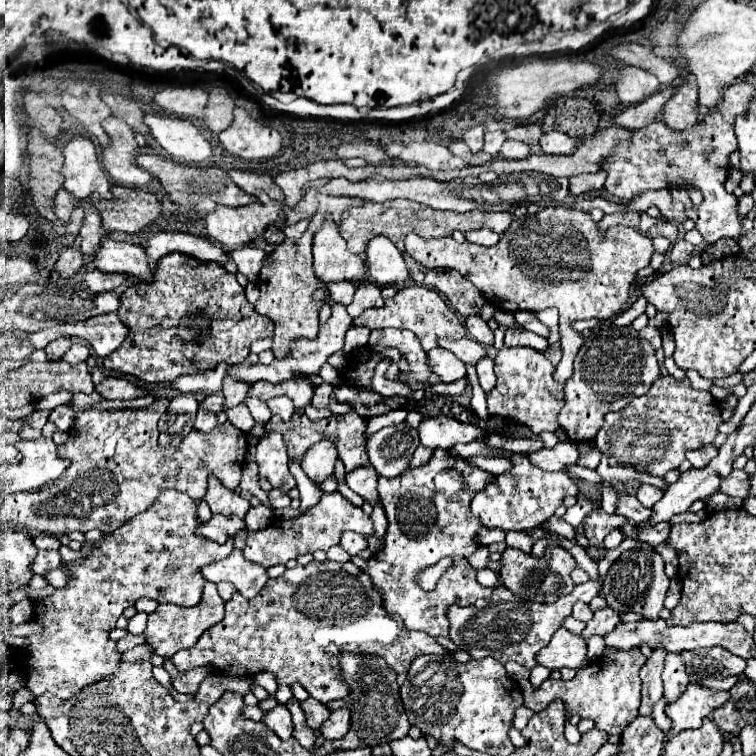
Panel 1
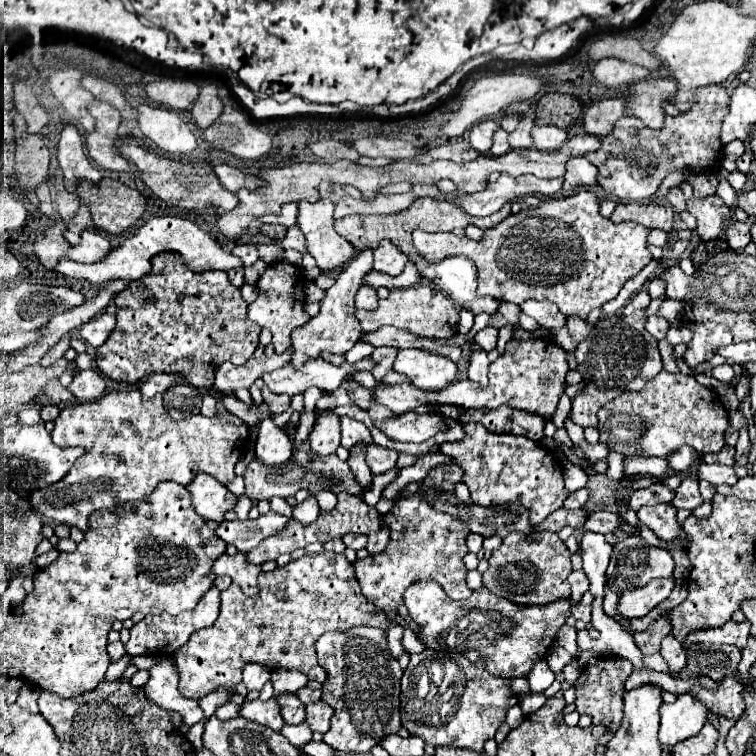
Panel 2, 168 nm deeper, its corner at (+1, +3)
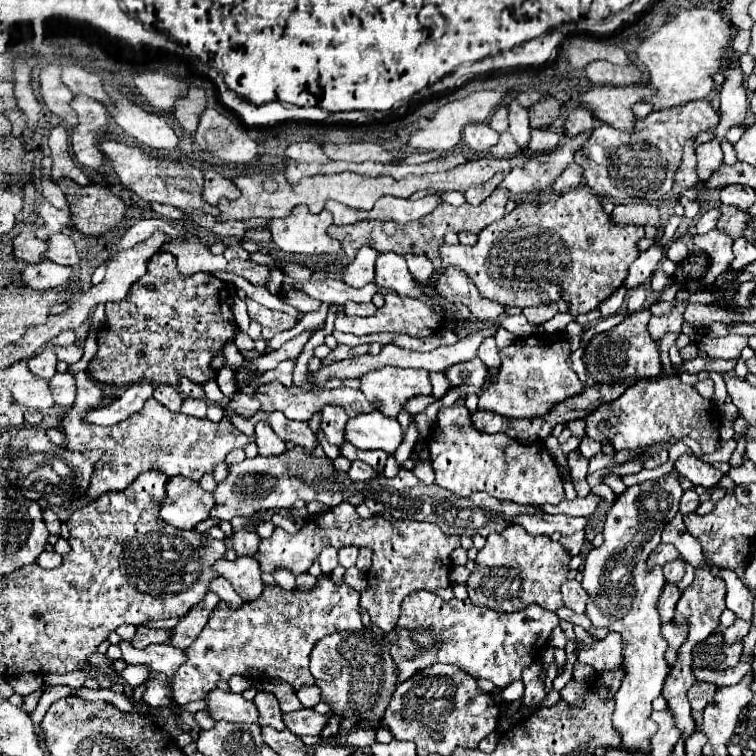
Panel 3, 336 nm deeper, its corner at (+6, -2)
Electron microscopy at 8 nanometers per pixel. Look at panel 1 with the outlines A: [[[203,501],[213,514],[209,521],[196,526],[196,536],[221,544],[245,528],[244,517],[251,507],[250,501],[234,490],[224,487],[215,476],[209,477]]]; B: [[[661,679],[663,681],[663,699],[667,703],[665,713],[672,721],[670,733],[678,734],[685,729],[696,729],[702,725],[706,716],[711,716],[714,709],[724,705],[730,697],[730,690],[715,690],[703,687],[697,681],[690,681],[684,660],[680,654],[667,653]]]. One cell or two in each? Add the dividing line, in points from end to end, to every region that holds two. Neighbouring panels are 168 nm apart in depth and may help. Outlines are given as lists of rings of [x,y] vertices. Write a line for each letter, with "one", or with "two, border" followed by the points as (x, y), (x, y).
A: two, border (213, 514), (218, 513), (223, 516), (243, 520)
B: two, border (690, 681), (677, 699), (667, 704)

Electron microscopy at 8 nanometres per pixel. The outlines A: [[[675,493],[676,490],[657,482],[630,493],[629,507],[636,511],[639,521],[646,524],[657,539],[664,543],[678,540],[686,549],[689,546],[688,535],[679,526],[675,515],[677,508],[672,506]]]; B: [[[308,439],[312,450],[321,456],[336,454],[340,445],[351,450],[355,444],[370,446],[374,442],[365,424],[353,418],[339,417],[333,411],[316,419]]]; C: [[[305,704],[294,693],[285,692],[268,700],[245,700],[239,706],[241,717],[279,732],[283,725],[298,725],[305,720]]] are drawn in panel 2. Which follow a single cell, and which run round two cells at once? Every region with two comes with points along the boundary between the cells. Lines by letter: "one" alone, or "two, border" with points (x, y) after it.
A: two, border (671, 504), (646, 504), (636, 511)
B: two, border (340, 417), (340, 431), (342, 444)
C: two, border (276, 697), (280, 715), (285, 723)

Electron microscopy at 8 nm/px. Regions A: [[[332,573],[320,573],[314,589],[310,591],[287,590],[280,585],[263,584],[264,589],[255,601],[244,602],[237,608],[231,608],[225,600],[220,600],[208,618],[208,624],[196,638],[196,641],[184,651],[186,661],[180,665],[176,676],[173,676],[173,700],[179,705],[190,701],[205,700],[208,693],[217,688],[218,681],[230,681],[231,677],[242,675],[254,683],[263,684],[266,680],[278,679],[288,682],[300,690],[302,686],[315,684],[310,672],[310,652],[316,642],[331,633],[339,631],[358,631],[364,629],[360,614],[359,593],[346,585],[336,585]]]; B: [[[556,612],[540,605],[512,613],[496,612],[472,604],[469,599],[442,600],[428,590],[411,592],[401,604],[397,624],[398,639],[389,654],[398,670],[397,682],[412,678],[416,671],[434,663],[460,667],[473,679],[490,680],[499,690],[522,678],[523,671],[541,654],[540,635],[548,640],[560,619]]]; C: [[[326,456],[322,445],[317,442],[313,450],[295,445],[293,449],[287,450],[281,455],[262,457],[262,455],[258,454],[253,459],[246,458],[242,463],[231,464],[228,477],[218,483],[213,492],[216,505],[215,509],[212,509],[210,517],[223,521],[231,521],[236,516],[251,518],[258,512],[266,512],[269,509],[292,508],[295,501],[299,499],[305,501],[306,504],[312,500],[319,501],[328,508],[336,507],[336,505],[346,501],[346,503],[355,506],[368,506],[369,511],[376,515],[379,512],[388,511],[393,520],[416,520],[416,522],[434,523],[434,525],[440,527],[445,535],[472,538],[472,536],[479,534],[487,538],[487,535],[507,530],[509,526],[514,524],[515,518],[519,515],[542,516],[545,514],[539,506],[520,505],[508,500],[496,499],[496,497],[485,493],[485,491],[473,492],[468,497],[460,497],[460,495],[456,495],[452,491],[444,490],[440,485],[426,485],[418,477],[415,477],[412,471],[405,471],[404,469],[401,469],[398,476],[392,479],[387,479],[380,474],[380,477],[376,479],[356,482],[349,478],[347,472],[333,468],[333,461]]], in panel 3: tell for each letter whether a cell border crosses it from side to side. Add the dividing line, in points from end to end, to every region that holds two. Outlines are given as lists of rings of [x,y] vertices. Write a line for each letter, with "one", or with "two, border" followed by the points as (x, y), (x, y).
A: one
B: one
C: one

